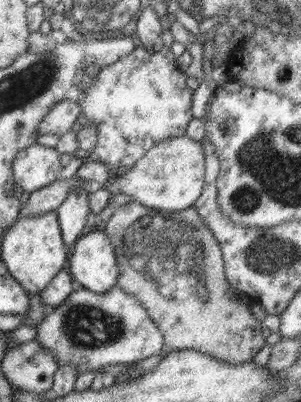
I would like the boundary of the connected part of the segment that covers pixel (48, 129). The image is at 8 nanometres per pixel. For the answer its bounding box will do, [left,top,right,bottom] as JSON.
[39,99,83,135]

